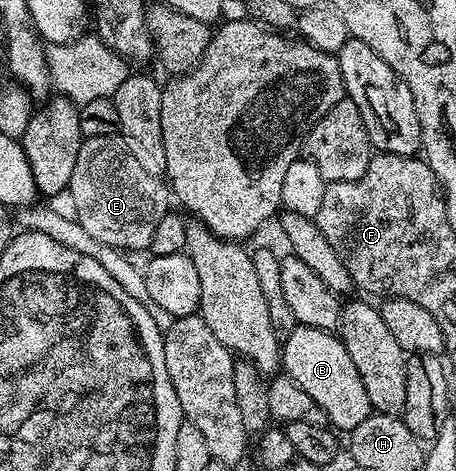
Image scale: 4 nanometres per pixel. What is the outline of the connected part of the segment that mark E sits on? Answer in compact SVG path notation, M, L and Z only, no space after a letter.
M121 133L83 138L68 195L74 201L73 213L88 236L123 252L145 251L152 232L156 232L156 224L171 209L172 194L167 183L137 158L122 138L125 137Z

